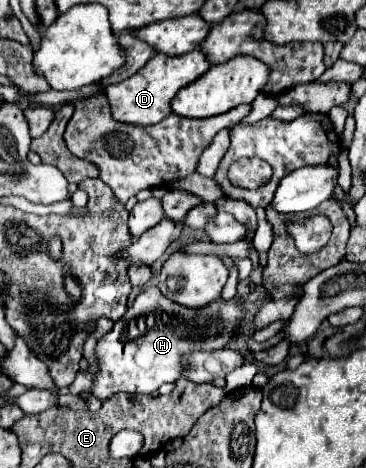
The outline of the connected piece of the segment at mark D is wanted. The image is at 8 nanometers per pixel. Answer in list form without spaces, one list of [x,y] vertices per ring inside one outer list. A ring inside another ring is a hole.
[[[192,50],[188,54],[182,56],[166,56],[166,54],[154,54],[144,68],[140,68],[134,76],[126,78],[120,84],[108,86],[104,90],[104,94],[108,96],[110,108],[112,108],[112,116],[118,122],[126,122],[126,124],[156,124],[160,122],[164,116],[172,114],[170,110],[170,100],[176,96],[176,92],[188,84],[192,84],[194,80],[198,80],[206,70],[210,68],[206,56],[200,50]]]

